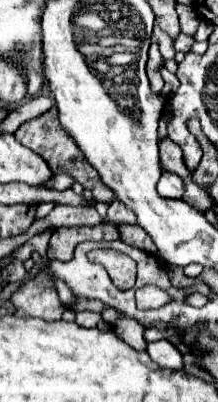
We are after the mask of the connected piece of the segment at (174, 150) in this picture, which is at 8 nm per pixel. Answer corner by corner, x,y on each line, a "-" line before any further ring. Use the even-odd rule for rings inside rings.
161,138
159,140
159,160
163,170
175,172
177,176
185,176
189,174
189,170
183,166
183,158
181,158
181,150
177,144
173,144
169,138

